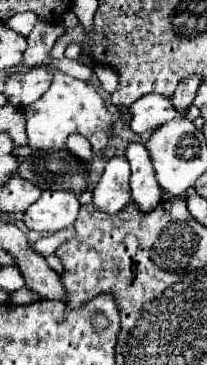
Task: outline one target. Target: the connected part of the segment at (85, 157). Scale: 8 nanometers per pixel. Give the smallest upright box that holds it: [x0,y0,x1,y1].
[67,135,93,165]

